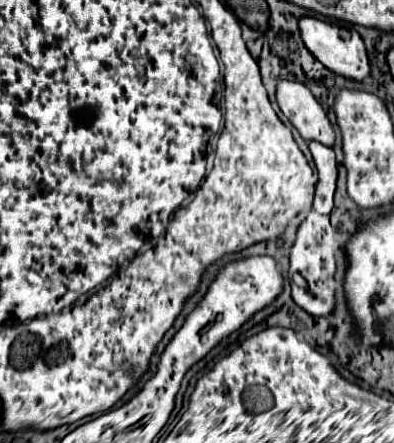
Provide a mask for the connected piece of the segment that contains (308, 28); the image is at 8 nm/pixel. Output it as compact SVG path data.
M302 18L300 20L300 32L306 48L312 52L312 56L322 62L328 70L332 70L338 76L344 76L346 80L364 82L370 76L370 62L366 54L366 46L362 38L356 34L356 30L338 28L334 24L322 22L318 18Z

